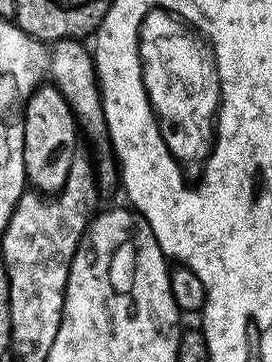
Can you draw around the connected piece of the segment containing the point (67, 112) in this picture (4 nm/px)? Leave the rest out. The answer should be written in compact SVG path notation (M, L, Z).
M42 86L37 92L32 93L24 110L24 170L26 183L33 191L53 194L61 188L68 170L72 170L72 158L79 151L78 132L80 133L80 125L74 111L70 109L69 102L59 88Z

